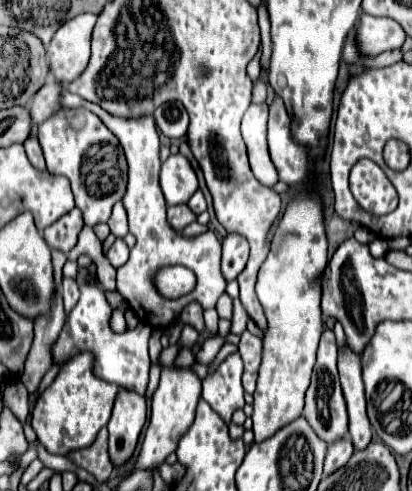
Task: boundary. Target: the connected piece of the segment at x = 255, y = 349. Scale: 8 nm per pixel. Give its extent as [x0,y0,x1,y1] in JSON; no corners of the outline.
[239,332,261,394]

